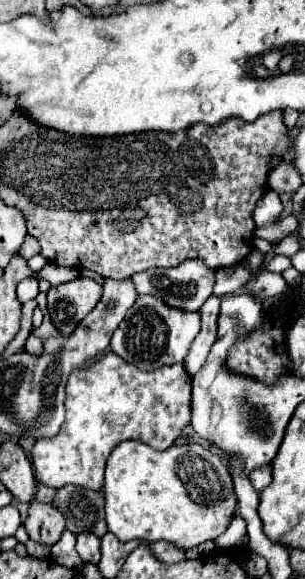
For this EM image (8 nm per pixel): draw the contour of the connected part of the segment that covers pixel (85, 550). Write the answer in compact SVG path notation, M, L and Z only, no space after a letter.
M93 533L77 535L77 553L85 563L99 563L101 559L101 539Z

